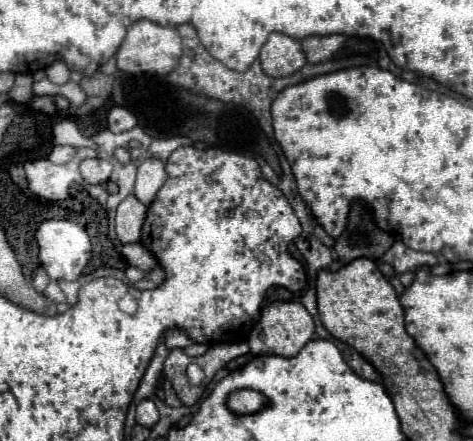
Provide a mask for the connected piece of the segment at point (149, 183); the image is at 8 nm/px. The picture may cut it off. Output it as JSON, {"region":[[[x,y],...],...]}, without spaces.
{"region":[[[145,159],[137,167],[137,181],[135,181],[135,197],[143,203],[149,205],[161,185],[167,181],[167,171],[165,163],[159,159]]]}

